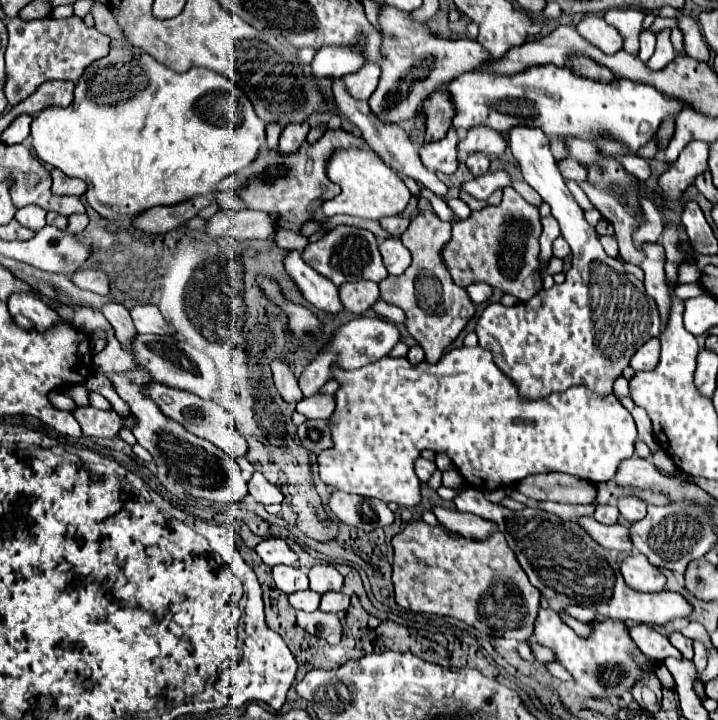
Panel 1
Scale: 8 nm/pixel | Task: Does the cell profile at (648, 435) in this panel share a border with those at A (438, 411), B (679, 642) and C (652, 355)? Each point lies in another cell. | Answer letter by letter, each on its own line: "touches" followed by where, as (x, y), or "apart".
A: touches (630, 415)
B: apart
C: apart

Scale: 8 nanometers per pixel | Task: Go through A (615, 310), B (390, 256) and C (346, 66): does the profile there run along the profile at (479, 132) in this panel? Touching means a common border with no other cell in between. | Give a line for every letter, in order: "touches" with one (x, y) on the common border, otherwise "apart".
A: touches (506, 140)
B: apart
C: apart

